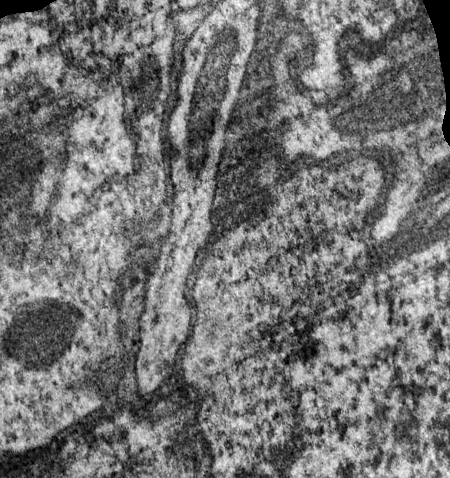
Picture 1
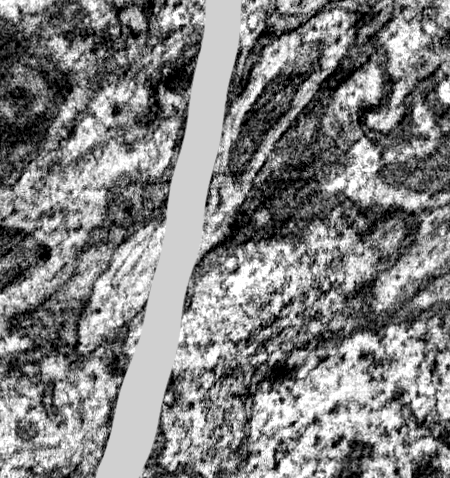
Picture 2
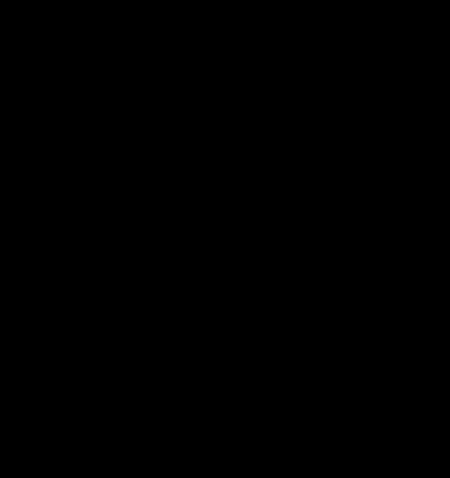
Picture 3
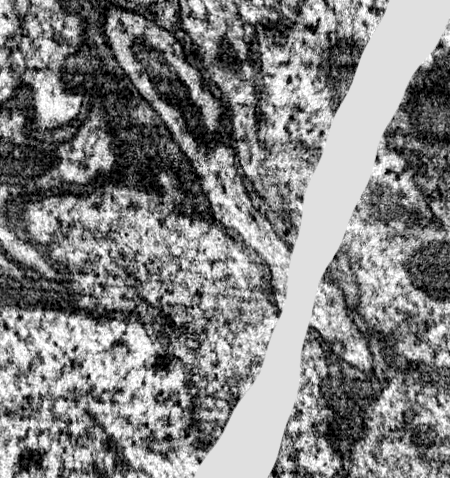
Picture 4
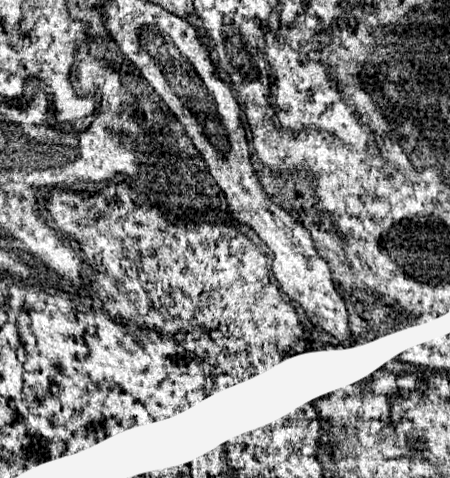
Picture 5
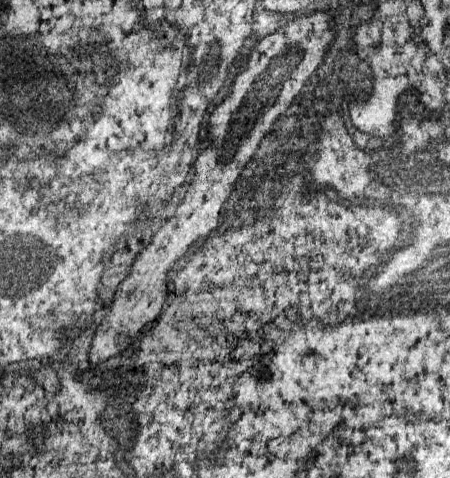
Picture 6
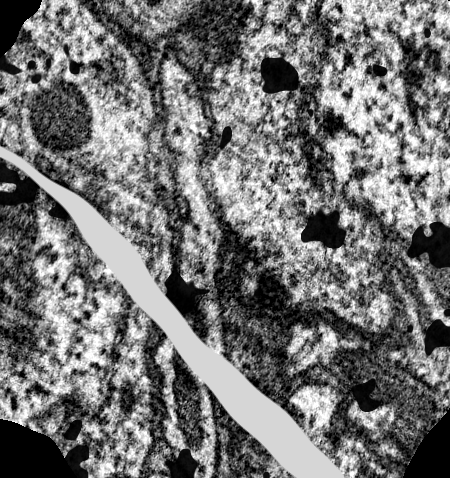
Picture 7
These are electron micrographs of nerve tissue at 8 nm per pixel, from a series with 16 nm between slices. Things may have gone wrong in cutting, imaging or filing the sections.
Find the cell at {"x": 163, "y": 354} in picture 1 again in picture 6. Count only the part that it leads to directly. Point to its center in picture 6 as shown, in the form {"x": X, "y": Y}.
{"x": 277, "y": 67}

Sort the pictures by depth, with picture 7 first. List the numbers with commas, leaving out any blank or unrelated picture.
7, 4, 6, 1, 5, 2

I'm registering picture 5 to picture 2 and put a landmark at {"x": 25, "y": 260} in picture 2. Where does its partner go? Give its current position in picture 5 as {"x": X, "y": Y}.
{"x": 399, "y": 250}

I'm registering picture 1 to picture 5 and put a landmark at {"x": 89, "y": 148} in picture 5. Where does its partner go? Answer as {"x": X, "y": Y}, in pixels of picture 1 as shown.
{"x": 321, "y": 123}

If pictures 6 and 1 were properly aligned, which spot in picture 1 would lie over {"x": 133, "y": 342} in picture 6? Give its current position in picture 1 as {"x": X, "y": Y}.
{"x": 174, "y": 367}

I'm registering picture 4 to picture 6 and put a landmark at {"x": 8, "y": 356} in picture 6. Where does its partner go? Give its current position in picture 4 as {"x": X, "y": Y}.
{"x": 449, "y": 360}

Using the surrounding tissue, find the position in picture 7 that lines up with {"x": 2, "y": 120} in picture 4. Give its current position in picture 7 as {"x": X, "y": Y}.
{"x": 363, "y": 421}

